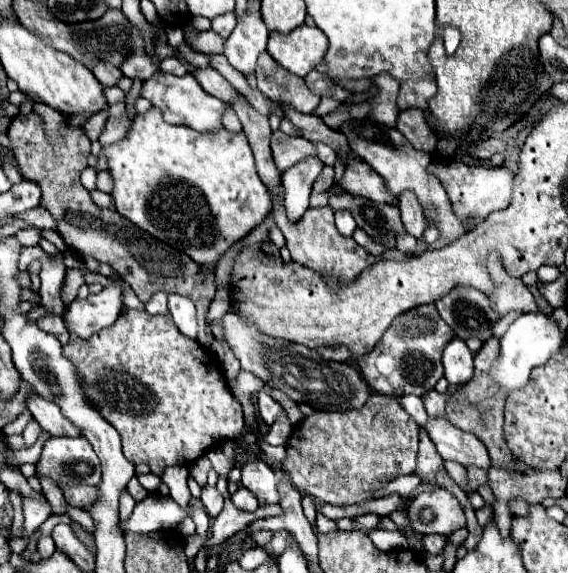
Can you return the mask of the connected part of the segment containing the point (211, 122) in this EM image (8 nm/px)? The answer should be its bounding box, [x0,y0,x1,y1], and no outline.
[142,70,228,134]

